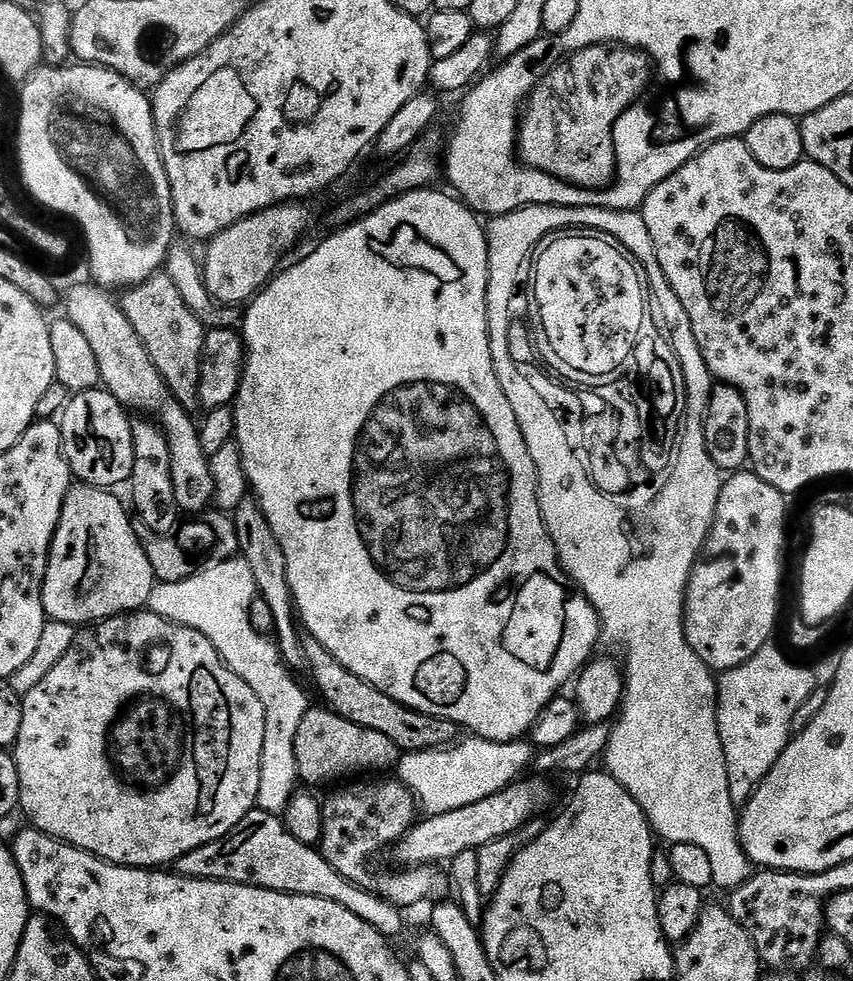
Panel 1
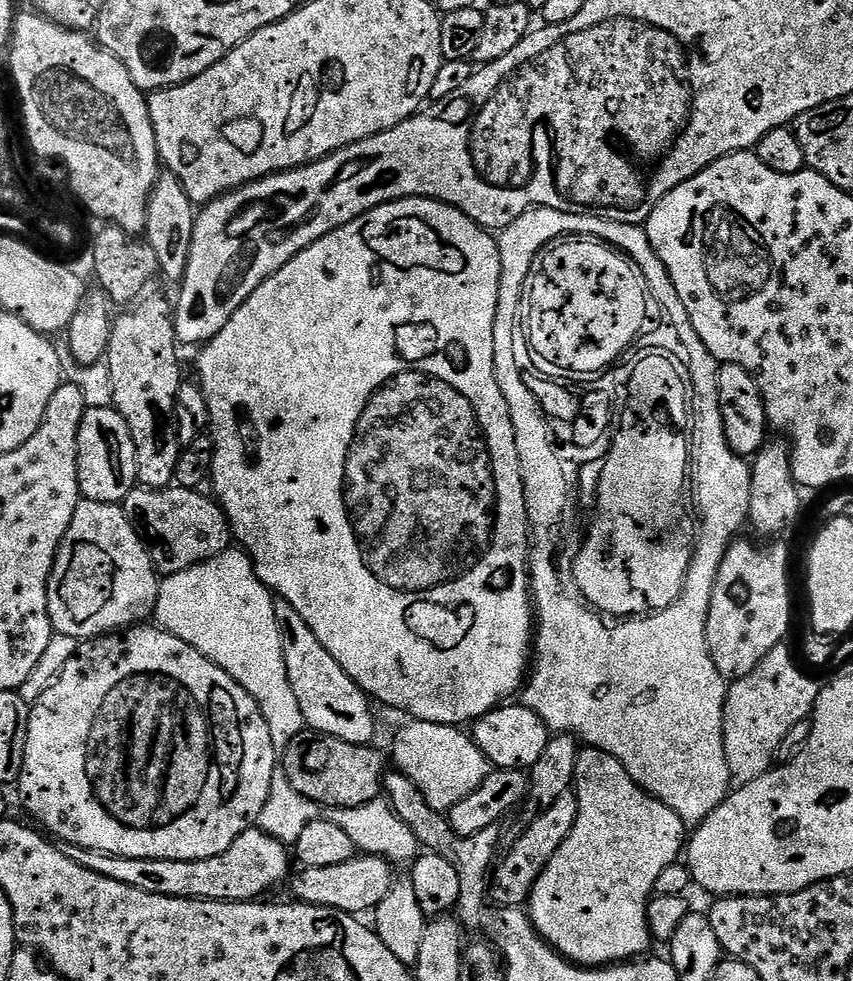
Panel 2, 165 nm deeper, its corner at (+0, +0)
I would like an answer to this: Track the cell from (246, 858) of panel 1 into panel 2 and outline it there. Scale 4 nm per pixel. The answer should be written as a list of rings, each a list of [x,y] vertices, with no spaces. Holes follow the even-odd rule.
[[[258,826],[250,827],[242,834],[238,834],[238,838],[230,842],[230,850],[222,850],[222,854],[214,854],[214,858],[201,860],[122,858],[114,854],[83,848],[77,844],[67,845],[66,851],[71,860],[86,866],[86,870],[94,870],[106,878],[114,878],[114,882],[126,882],[126,886],[146,890],[146,894],[162,894],[170,898],[186,898],[187,900],[252,902],[263,897],[260,896],[263,892],[278,887],[284,879],[285,883],[293,871],[292,864],[294,865],[289,845],[283,844],[278,838],[272,838]]]

